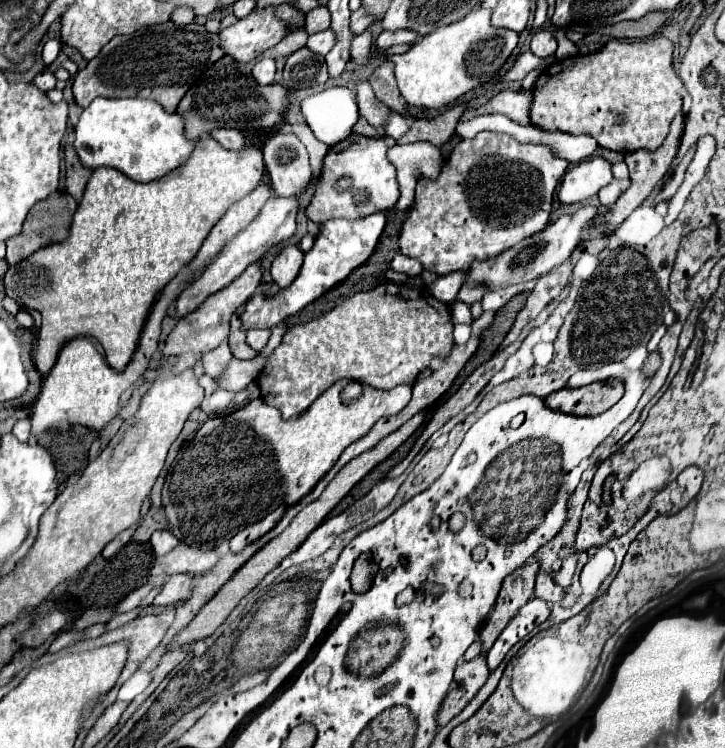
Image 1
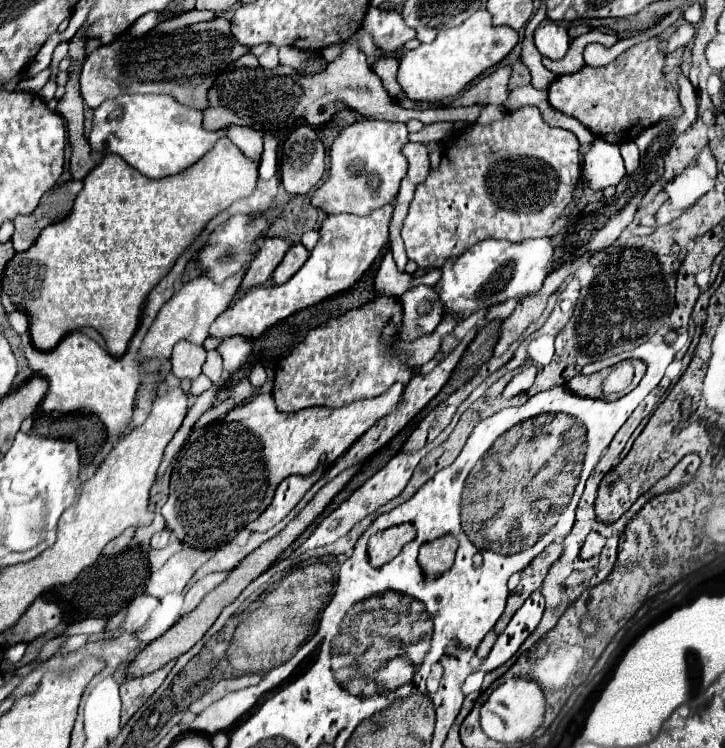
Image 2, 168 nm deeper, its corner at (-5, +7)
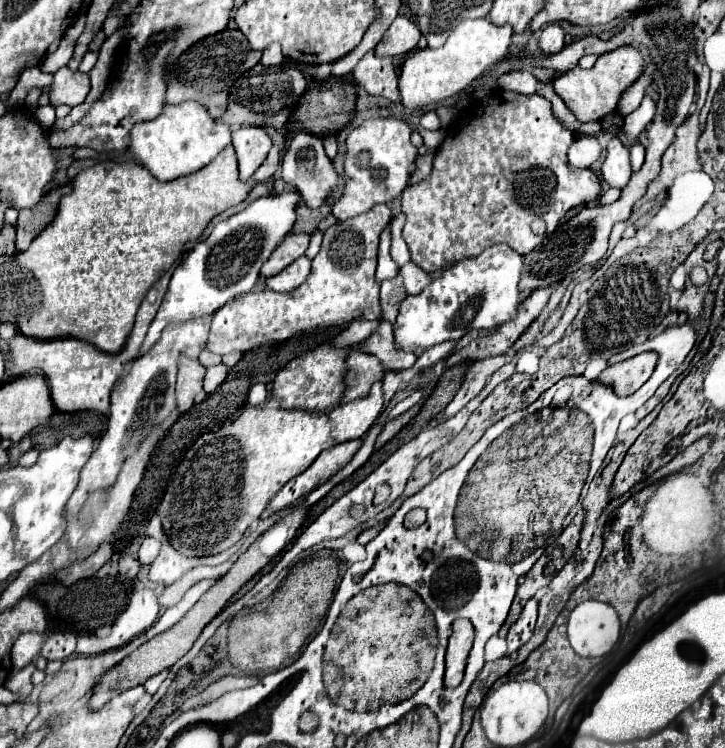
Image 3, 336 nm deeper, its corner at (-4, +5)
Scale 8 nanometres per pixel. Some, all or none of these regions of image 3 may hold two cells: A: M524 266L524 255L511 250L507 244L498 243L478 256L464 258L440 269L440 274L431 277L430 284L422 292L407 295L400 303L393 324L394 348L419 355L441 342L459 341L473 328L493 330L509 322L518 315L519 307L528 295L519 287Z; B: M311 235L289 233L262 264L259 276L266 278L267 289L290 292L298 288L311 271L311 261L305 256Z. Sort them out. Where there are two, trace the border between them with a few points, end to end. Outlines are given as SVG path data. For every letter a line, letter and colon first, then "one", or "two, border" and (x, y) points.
A: one
B: two, border (304, 255), (298, 256), (266, 279)

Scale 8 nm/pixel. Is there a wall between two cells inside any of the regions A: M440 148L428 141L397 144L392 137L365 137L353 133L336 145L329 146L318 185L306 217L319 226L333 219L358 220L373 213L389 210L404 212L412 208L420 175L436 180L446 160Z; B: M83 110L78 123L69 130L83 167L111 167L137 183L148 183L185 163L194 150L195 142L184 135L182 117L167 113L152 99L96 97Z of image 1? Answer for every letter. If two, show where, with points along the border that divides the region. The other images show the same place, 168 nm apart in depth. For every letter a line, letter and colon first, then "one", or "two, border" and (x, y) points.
A: two, border (397, 144), (386, 152), (386, 157), (395, 169), (399, 190), (394, 209)
B: one

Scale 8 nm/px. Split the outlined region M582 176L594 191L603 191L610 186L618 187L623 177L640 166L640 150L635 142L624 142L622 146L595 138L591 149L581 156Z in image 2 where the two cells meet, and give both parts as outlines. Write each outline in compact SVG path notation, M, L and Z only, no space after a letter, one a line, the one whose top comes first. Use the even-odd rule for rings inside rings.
M602 137L595 138L589 152L581 159L583 179L594 191L618 187L626 176L621 146Z
M624 142L621 146L622 157L625 163L626 175L631 174L640 166L640 150L635 142Z

